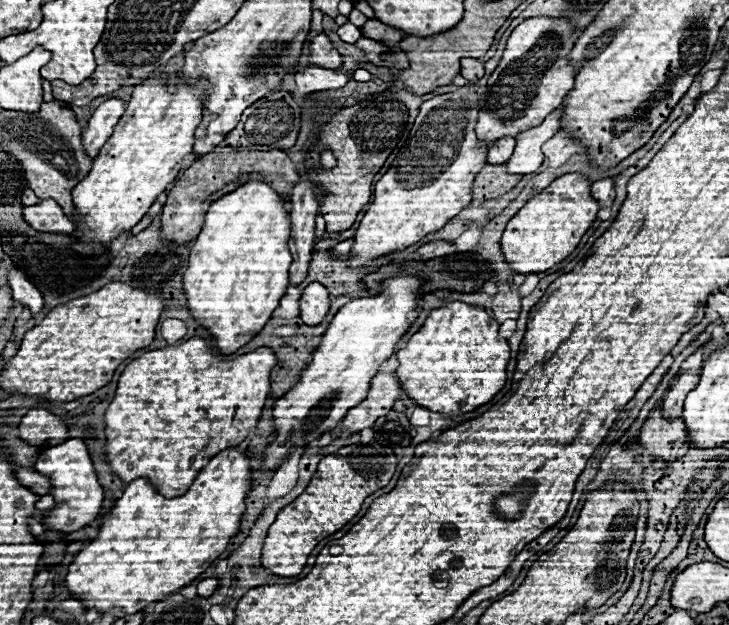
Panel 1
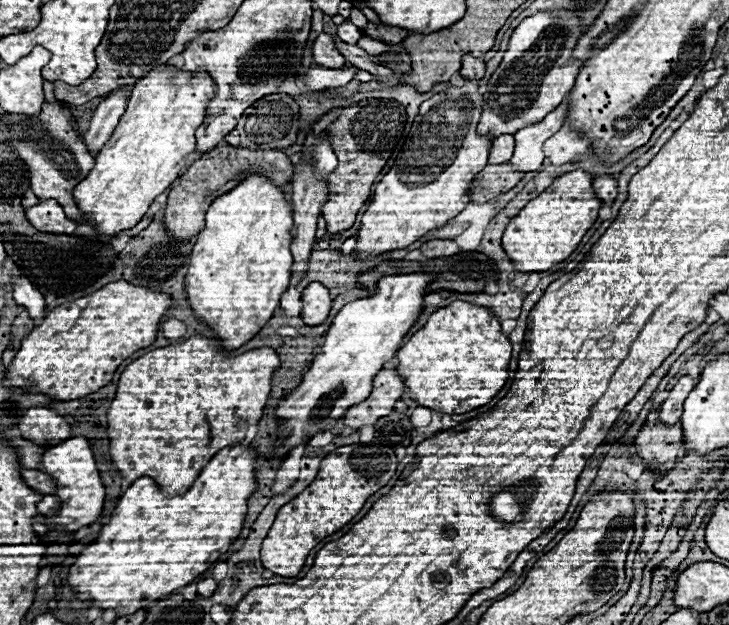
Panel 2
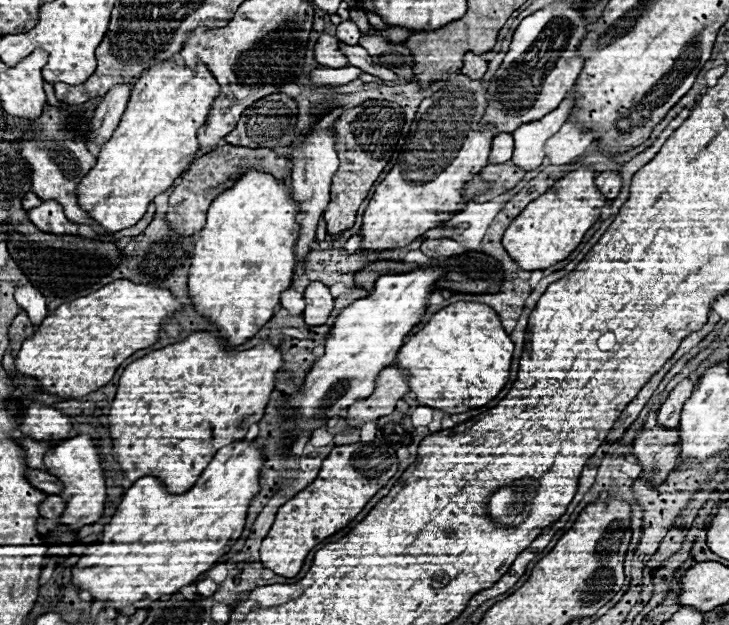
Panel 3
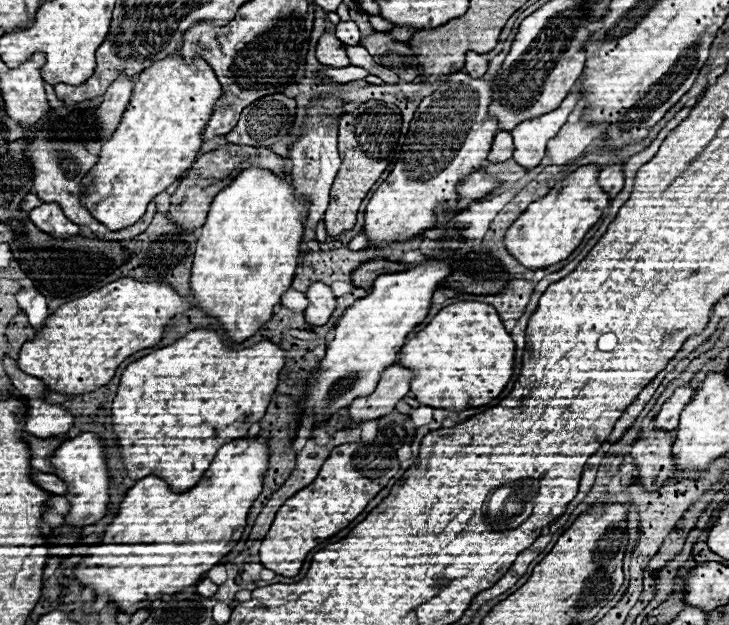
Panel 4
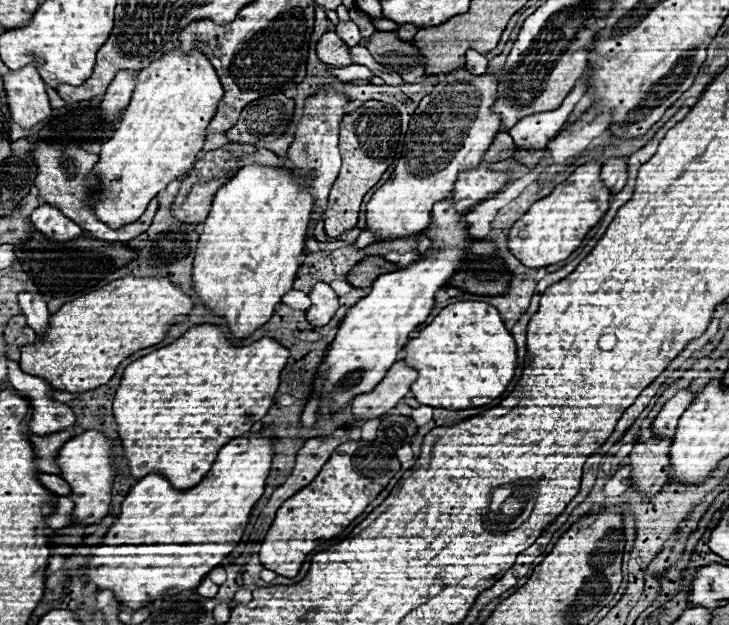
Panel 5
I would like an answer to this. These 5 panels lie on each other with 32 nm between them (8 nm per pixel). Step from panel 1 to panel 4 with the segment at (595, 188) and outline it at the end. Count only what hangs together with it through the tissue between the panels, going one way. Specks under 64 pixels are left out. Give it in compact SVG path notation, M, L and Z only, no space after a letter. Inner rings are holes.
M624 162L606 166L600 172L600 184L604 184L604 188L608 188L608 196L614 198L620 192L620 188L624 186Z

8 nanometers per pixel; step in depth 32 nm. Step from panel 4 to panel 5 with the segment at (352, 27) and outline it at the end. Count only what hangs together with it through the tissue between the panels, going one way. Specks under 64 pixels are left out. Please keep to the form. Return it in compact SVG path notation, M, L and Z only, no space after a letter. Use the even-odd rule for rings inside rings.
M348 20L348 22L340 22L340 24L336 26L336 34L342 36L344 42L346 42L348 46L356 46L356 44L360 42L360 38L362 38L358 26L356 26L352 20Z

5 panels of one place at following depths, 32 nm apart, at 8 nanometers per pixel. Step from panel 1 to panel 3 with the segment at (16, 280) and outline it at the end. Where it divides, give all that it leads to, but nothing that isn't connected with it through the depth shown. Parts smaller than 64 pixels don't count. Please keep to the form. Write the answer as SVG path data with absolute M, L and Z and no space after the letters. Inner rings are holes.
M20 286L16 290L16 302L30 316L30 322L34 326L40 326L42 320L48 316L44 296L36 288L32 288L32 286Z

